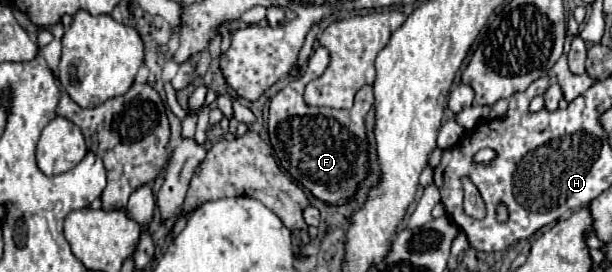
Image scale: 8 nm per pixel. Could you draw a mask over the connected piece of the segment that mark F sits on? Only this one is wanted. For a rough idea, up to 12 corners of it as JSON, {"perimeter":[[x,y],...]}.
{"perimeter":[[323,46],[271,98],[281,166],[315,198],[343,204],[367,174],[363,86],[349,110],[311,108]]}

